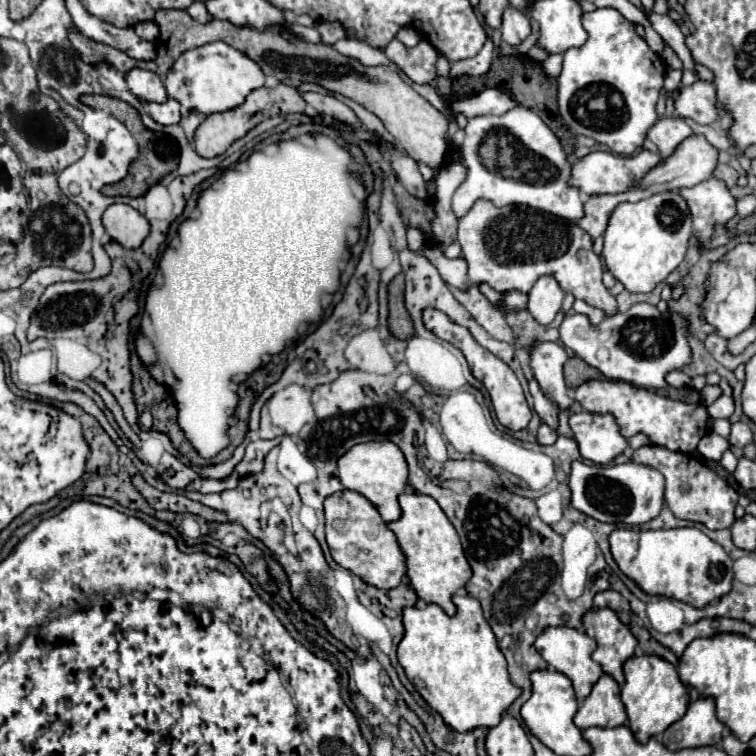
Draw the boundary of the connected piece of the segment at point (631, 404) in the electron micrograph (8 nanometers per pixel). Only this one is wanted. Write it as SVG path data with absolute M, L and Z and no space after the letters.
M592 380L598 384L582 384L574 390L574 400L584 408L586 412L594 414L614 414L620 432L626 438L632 438L638 432L644 432L650 436L650 440L658 446L664 446L668 450L676 452L688 452L694 454L696 446L702 436L710 432L708 428L708 412L702 402L682 402L682 400L670 400L666 396L658 396L652 390L636 388L628 382L616 382L616 380Z

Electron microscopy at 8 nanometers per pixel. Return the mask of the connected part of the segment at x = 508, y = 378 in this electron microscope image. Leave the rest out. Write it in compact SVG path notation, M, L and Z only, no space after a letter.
M424 310L424 324L426 324L426 328L432 330L436 336L440 336L442 340L452 342L454 346L458 346L458 348L464 352L464 356L466 356L466 360L468 360L468 364L470 364L474 376L484 382L484 386L486 386L486 390L488 390L488 394L490 394L490 400L492 400L496 418L500 420L500 424L506 426L508 430L514 430L514 432L526 428L528 422L530 422L530 418L532 418L532 410L530 410L530 406L528 406L528 402L526 402L526 398L524 398L522 386L520 386L516 374L510 370L510 366L508 366L506 362L502 362L500 358L496 358L496 356L494 356L492 352L488 352L486 348L482 348L482 346L470 336L468 330L464 330L464 328L458 326L456 322L450 322L448 316L446 316L446 314L440 314L438 310Z

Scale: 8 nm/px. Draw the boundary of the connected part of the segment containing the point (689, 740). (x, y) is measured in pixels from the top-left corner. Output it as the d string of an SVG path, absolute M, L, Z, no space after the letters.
M698 698L690 702L688 712L664 730L662 742L670 750L716 746L722 740L724 724L716 718L716 704L712 698Z

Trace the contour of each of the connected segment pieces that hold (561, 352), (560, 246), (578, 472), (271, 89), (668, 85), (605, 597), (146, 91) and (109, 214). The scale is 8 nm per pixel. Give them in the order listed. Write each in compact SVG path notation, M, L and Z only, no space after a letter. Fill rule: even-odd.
M534 342L530 348L530 366L534 370L534 378L540 382L544 394L556 402L558 408L570 408L574 404L568 388L564 384L562 366L568 360L564 346L558 342Z
M482 200L482 204L484 204L484 222L480 216L476 228L478 266L476 272L468 272L468 280L472 286L480 286L480 282L484 282L498 292L518 290L528 294L534 282L540 276L548 274L554 276L560 282L562 290L572 294L574 298L584 300L590 306L604 310L606 314L616 312L616 300L602 282L604 272L602 260L592 250L592 238L578 224L534 210L530 206L510 204L504 208L496 208L488 200Z
M574 462L570 472L572 506L580 512L612 524L644 524L660 514L664 504L664 476L652 466L624 462L614 466L598 466Z
M276 84L276 86L264 86L264 88L258 88L254 90L252 94L248 94L246 102L232 108L232 110L226 110L226 112L220 112L220 114L210 114L194 132L194 146L196 146L196 152L202 156L202 158L214 158L214 156L220 156L228 150L228 146L242 138L248 130L252 130L256 124L260 124L264 118L268 116L276 116L276 114L286 114L286 112L304 112L304 100L300 98L300 92L292 86L286 86L286 84Z
M668 70L666 76L664 76L664 88L666 88L666 92L670 94L672 90L676 90L680 86L680 80L682 80L682 70Z
M604 590L604 592L596 594L594 606L596 606L596 608L610 608L610 610L616 612L616 616L618 616L624 624L630 624L630 616L632 616L630 604L628 604L628 600L626 600L620 592L616 592L616 590Z
M132 68L126 74L126 84L132 94L136 94L138 98L142 98L146 102L164 102L164 98L166 98L164 82L156 72Z
M112 204L102 216L106 232L124 248L138 248L150 232L148 220L128 204Z

